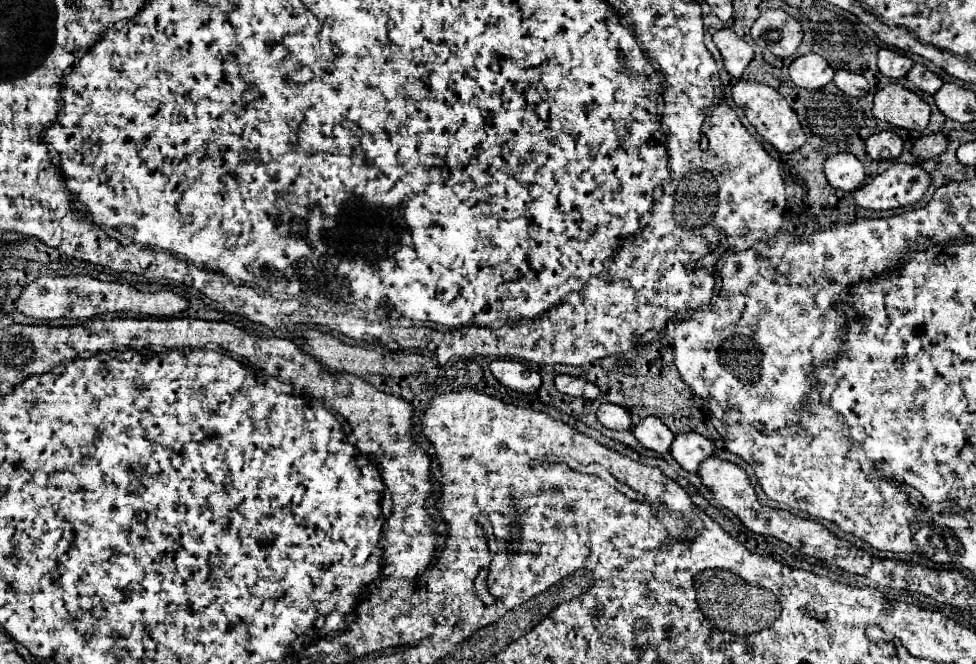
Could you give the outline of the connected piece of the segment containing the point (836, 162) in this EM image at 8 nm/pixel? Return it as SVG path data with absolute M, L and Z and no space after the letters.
M834 154L824 162L824 174L834 188L852 192L864 184L864 166L854 154Z

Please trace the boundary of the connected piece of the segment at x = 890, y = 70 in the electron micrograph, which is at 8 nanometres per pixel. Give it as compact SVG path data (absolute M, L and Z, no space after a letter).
M880 48L878 52L878 68L884 76L890 76L890 78L904 78L908 74L908 70L912 68L912 60L902 54L902 52L896 52L894 48Z

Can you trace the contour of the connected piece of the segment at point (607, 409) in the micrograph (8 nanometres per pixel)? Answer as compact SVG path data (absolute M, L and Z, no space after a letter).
M600 404L598 422L612 430L630 430L630 414L618 404Z

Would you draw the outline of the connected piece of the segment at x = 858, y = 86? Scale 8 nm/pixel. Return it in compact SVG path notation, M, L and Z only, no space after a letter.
M844 70L836 72L836 76L834 76L834 84L836 84L844 94L848 94L848 96L856 96L856 98L866 96L868 90L870 90L866 78L860 76L860 74L856 74L856 72L844 72Z

